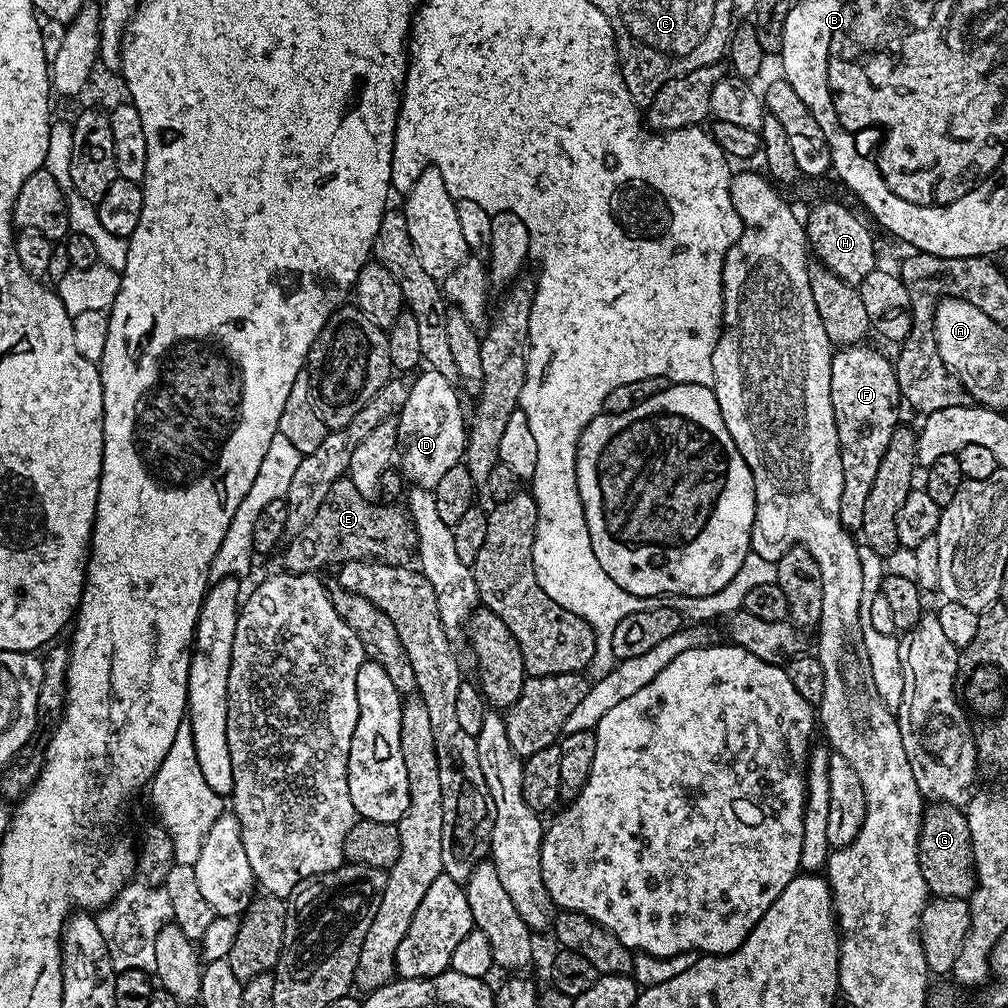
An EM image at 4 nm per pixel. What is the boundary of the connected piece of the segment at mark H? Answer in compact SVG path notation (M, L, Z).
M824 200L808 212L803 221L804 233L808 235L808 247L815 259L829 268L842 282L860 285L866 274L877 271L876 240L872 232L847 208L836 200Z

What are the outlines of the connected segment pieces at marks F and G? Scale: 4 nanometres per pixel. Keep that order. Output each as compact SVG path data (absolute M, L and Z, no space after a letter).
M867 343L852 344L849 348L833 351L830 370L830 398L838 430L842 454L842 498L840 517L842 526L858 530L866 510L866 497L874 486L874 474L882 463L882 454L890 446L890 434L898 427L896 407L901 407L902 397L896 381L893 361Z
M937 803L925 807L920 822L920 865L922 878L926 878L926 886L933 897L941 900L967 900L972 895L976 889L976 873L972 867L970 826L967 815L959 807Z

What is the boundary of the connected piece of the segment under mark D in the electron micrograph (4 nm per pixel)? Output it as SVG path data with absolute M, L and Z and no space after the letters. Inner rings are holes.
M424 370L416 376L410 398L406 398L406 406L402 406L398 414L398 460L404 463L403 475L409 481L416 480L412 482L419 487L435 489L450 466L461 463L466 443L466 412L464 416L459 395L461 393L453 381L437 372Z

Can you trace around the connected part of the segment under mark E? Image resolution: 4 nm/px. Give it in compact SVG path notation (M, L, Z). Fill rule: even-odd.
M347 478L334 482L318 514L306 522L301 532L287 541L283 567L290 572L319 573L319 568L339 566L351 560L370 560L379 557L380 548L389 552L389 557L404 558L416 551L416 527L412 518L399 503L380 502L372 504L369 497L356 489L354 482Z

